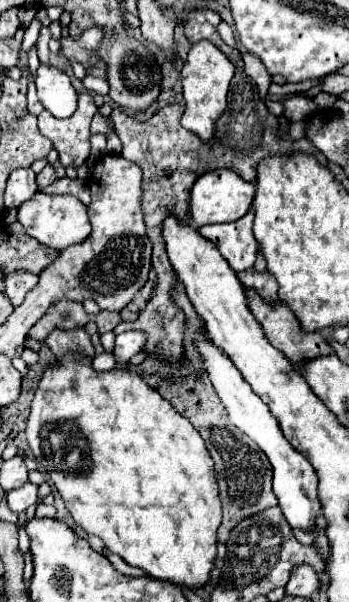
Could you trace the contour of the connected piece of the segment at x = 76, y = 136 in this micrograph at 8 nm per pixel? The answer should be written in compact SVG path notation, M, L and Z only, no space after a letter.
M79 93L77 111L67 119L57 119L45 109L39 113L39 129L51 139L63 167L79 167L89 157L89 125L95 113L97 105L89 93Z

